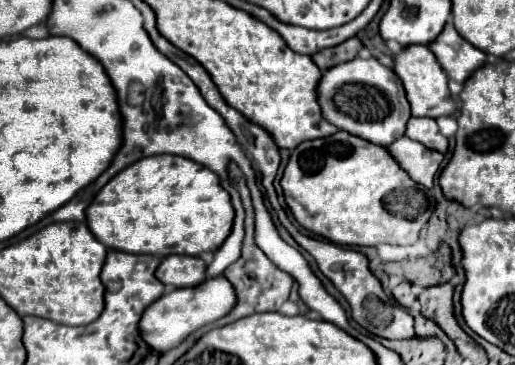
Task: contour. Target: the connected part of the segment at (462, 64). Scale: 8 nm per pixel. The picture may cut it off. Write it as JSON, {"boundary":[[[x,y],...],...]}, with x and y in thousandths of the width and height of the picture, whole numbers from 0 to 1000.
{"boundary":[[[874,58],[831,129],[847,151],[866,205],[889,227],[901,227],[928,184],[944,173],[944,145],[932,140],[928,129],[917,129],[917,118],[909,118],[905,107],[897,107],[882,85]]]}

